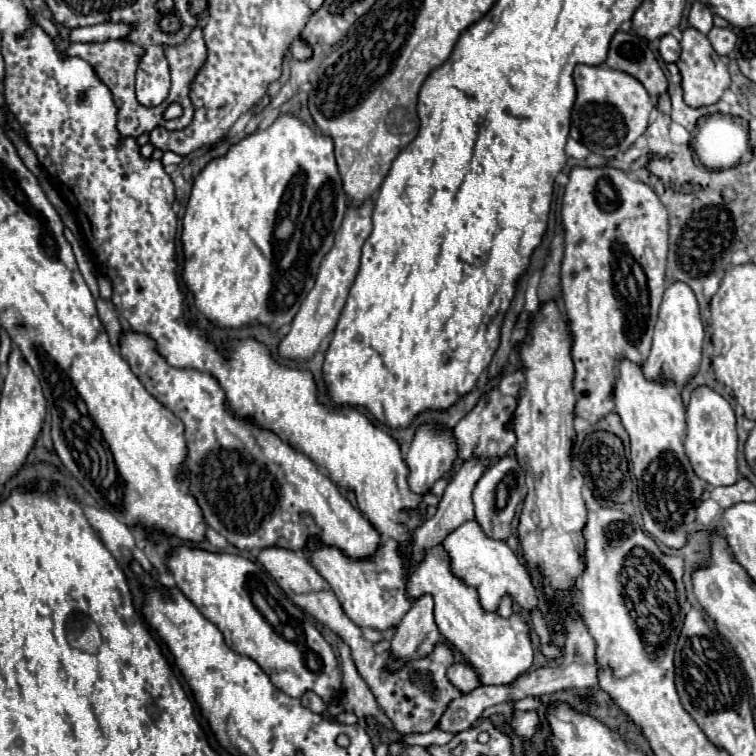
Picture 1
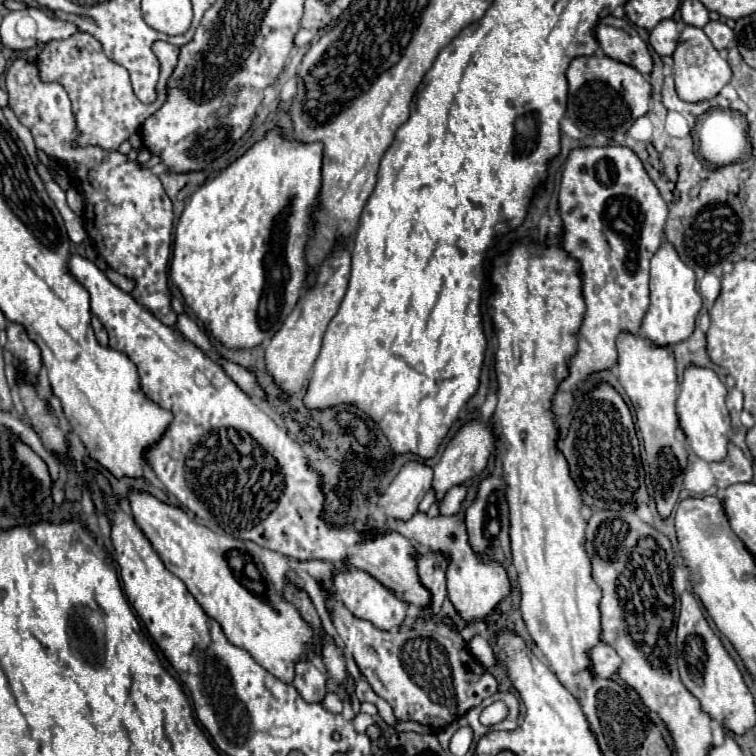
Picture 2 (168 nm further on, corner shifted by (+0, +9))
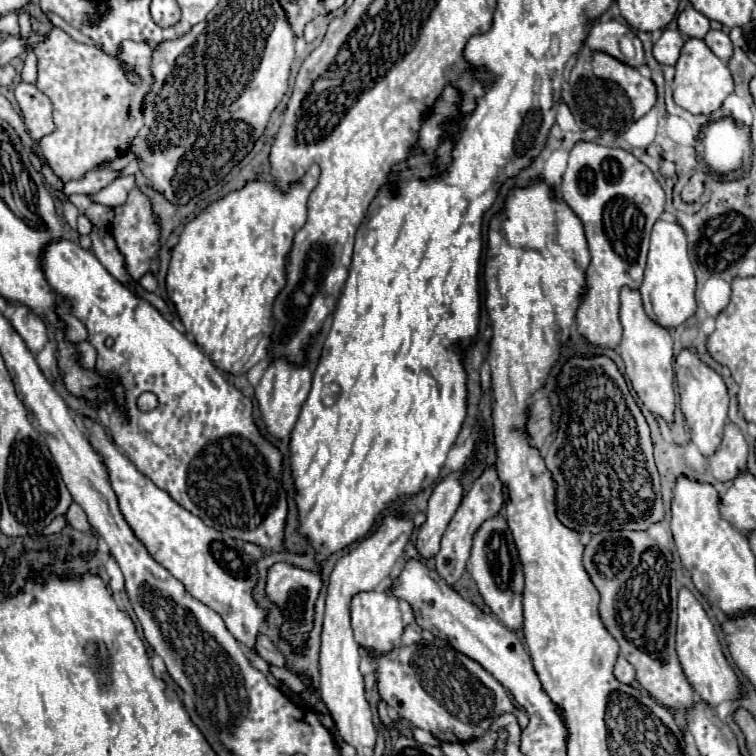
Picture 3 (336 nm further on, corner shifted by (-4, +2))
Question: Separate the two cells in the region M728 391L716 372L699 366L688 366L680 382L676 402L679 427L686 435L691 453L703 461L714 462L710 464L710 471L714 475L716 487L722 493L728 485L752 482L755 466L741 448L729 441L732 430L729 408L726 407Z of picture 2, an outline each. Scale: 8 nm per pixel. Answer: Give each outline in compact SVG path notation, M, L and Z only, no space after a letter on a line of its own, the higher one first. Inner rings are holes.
M688 366L679 385L676 413L679 427L684 431L691 453L706 462L721 462L725 459L730 443L730 412L727 408L728 389L717 373L708 368Z
M730 442L725 459L710 464L710 471L714 475L716 487L723 493L728 485L752 482L754 466L741 448Z

